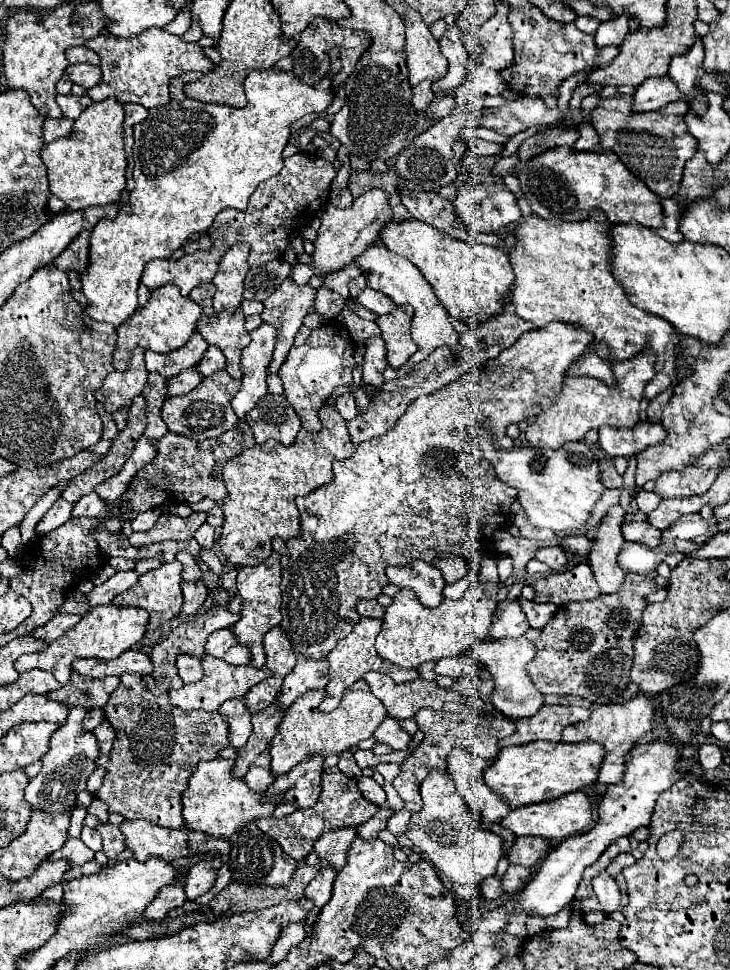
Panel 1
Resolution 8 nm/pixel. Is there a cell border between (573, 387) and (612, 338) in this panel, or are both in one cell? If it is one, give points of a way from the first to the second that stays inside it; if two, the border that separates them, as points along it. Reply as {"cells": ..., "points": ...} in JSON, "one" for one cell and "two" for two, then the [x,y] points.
{"cells":"two","points":[[564,375],[570,377],[586,376],[591,378],[597,378],[597,380],[601,380],[601,382],[606,382],[608,385],[611,385]]}

